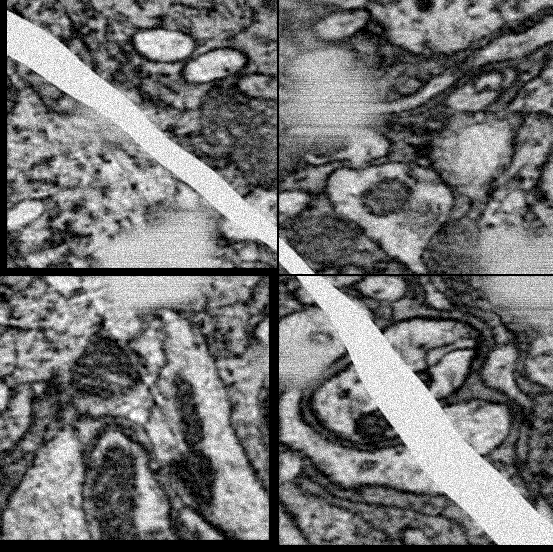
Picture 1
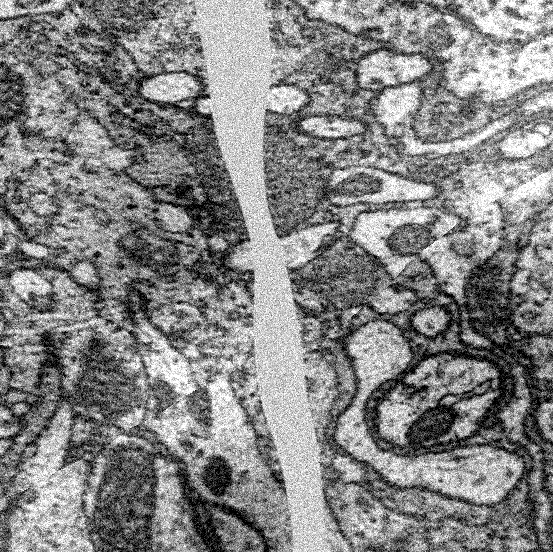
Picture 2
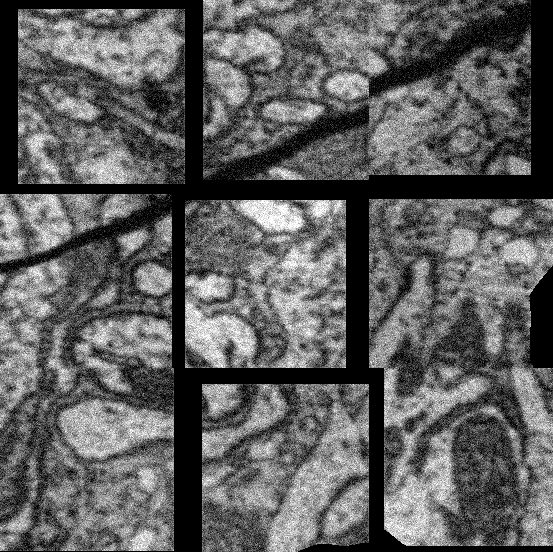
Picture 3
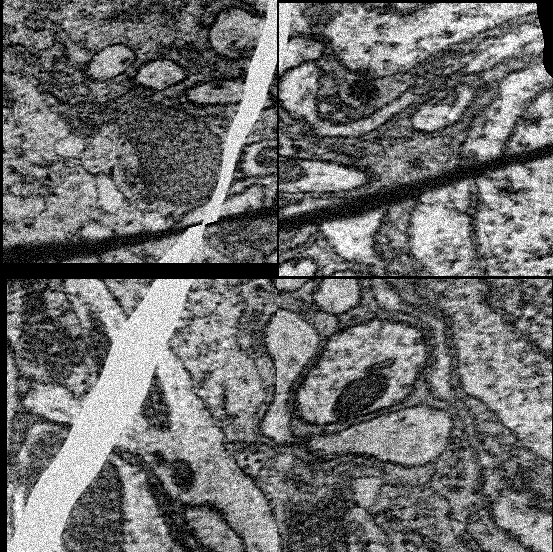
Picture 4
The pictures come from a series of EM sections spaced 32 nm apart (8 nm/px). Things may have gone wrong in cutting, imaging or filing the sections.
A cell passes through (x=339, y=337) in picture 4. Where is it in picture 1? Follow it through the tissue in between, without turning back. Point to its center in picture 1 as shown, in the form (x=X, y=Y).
(x=359, y=405)

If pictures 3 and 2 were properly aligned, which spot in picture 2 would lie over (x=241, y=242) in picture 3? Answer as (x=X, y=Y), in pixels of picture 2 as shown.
(x=329, y=278)

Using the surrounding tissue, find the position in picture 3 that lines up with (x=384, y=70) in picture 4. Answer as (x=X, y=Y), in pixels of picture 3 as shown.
(x=133, y=81)

